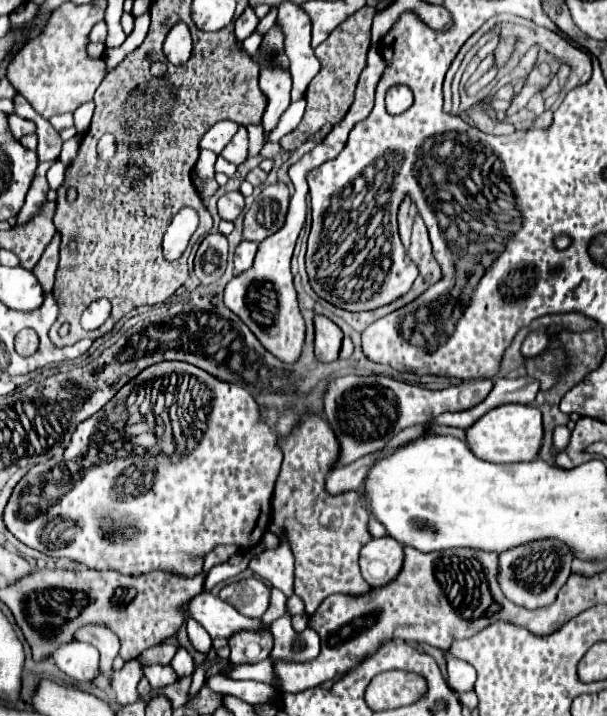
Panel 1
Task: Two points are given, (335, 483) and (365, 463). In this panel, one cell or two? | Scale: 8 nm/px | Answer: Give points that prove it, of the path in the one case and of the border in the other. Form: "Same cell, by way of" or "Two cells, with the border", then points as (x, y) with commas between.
Same cell, by way of (361, 463)

